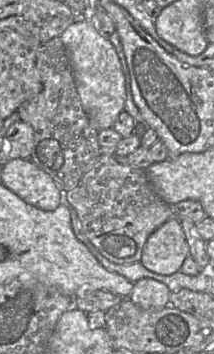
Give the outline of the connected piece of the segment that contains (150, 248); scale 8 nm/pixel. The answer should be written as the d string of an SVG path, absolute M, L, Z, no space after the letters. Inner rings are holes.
M174 217L162 224L149 236L142 250L141 263L151 272L168 276L181 270L188 255L190 255L190 250L180 219Z

